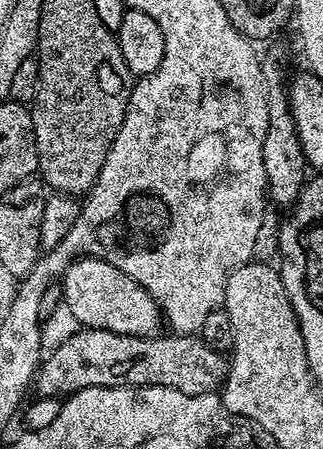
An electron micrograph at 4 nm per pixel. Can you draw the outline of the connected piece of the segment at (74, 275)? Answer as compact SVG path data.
M77 258L61 275L63 300L80 327L129 336L151 336L161 326L161 311L148 290L100 258Z

